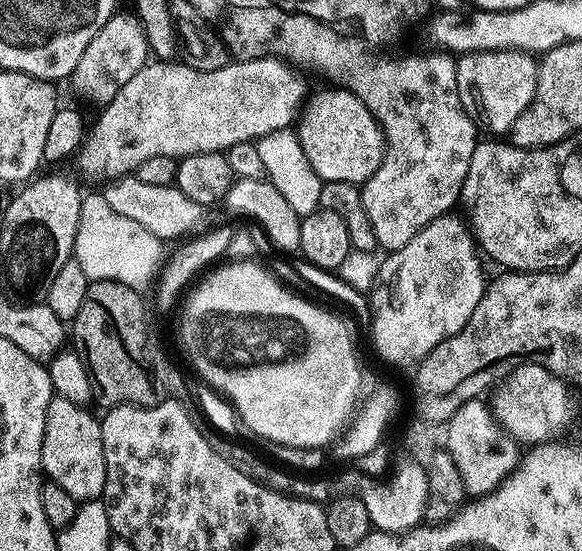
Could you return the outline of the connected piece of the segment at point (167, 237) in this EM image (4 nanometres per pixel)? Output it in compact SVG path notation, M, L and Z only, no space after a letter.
M123 175L117 179L111 180L107 189L101 190L102 198L116 211L116 215L124 215L128 219L133 219L144 227L144 231L152 231L164 243L170 243L177 237L193 234L193 229L197 227L198 220L204 213L203 206L188 199L184 191L180 191L178 186L165 185L164 187L152 187L152 183L140 183L136 175Z

